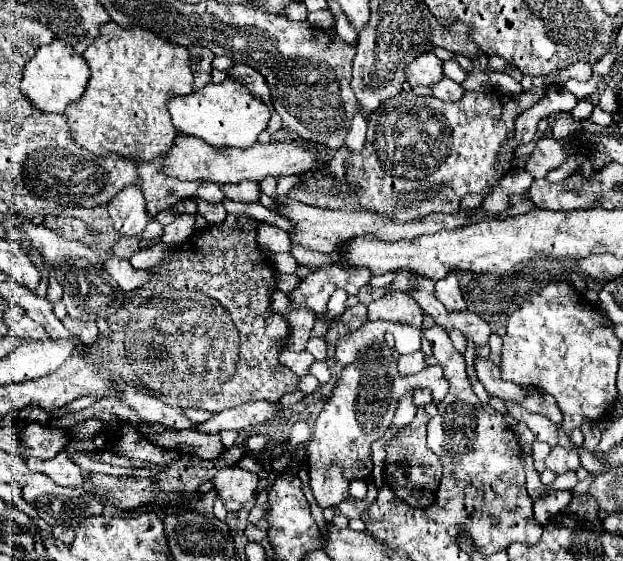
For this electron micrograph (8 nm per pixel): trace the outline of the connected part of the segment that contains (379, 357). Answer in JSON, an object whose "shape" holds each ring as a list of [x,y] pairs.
{"shape":[[[375,342],[373,350],[367,350],[351,366],[345,366],[331,390],[329,400],[325,402],[311,438],[303,444],[311,490],[321,508],[337,506],[349,498],[349,484],[355,478],[367,478],[373,470],[371,464],[371,444],[379,440],[389,428],[397,402],[403,394],[417,388],[423,380],[425,388],[433,390],[433,400],[439,402],[447,394],[447,382],[443,368],[439,364],[425,368],[415,376],[401,376],[397,372],[397,362],[391,358],[393,352],[387,342]]]}

